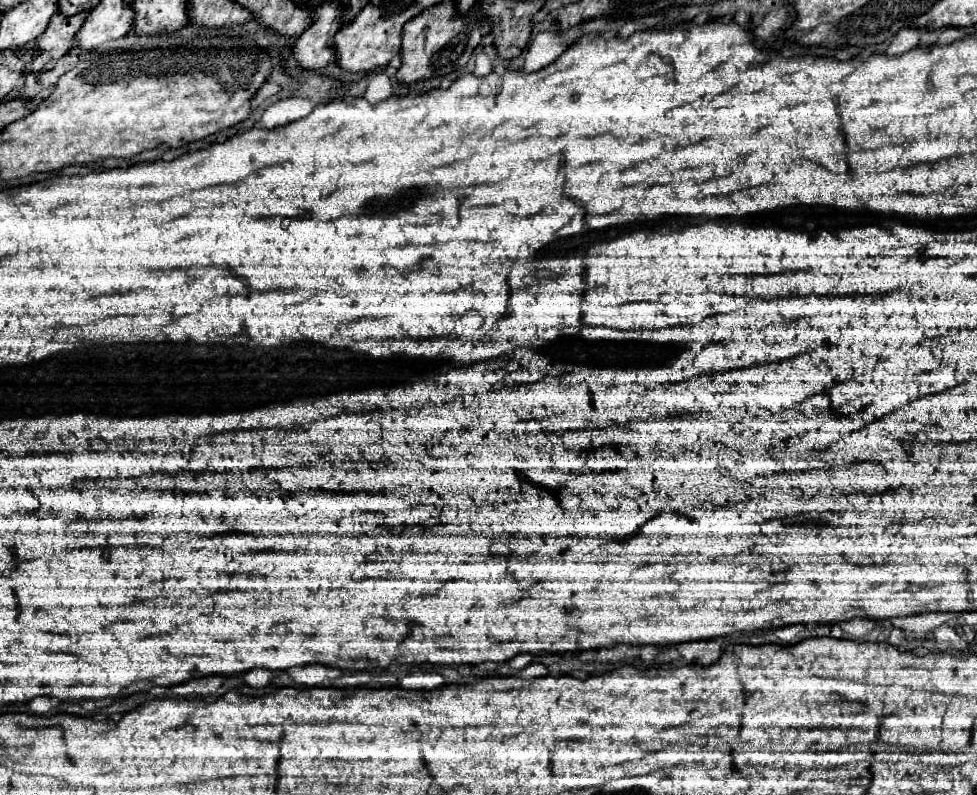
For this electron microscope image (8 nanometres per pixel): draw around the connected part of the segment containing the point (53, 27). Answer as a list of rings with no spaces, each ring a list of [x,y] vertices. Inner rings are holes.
[[[61,13],[53,15],[45,33],[35,43],[39,47],[39,57],[43,61],[41,69],[53,69],[55,63],[73,47],[73,35],[79,31],[85,17],[85,13],[73,17],[65,17]]]

